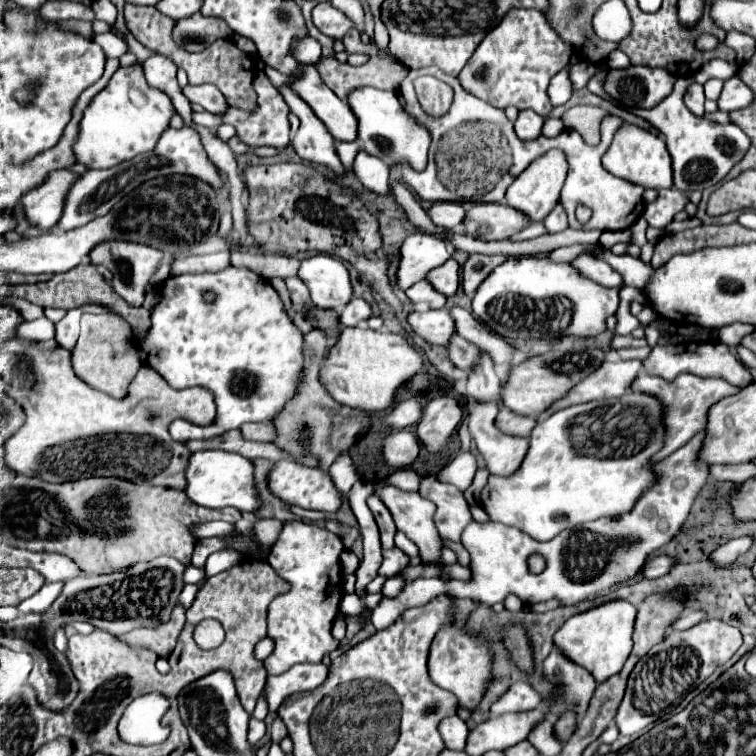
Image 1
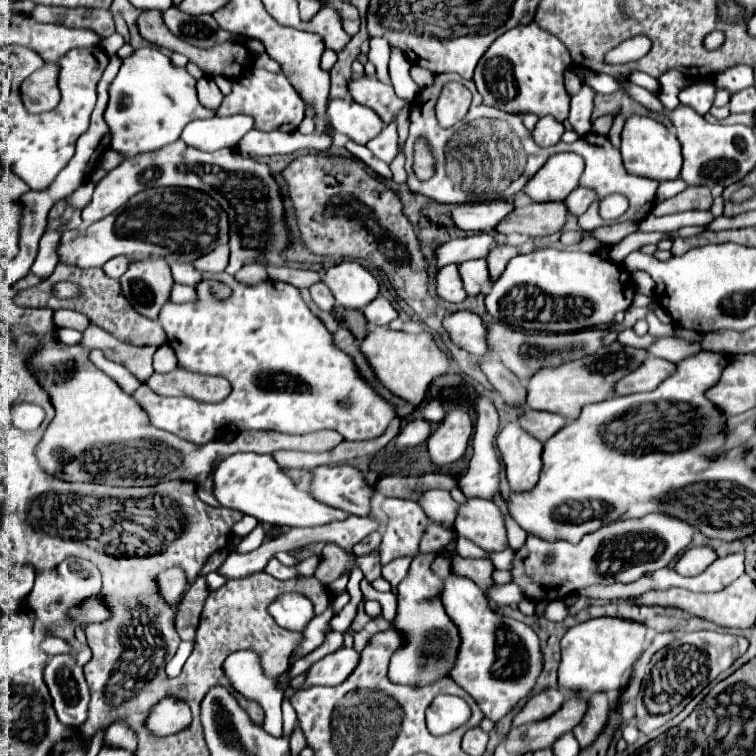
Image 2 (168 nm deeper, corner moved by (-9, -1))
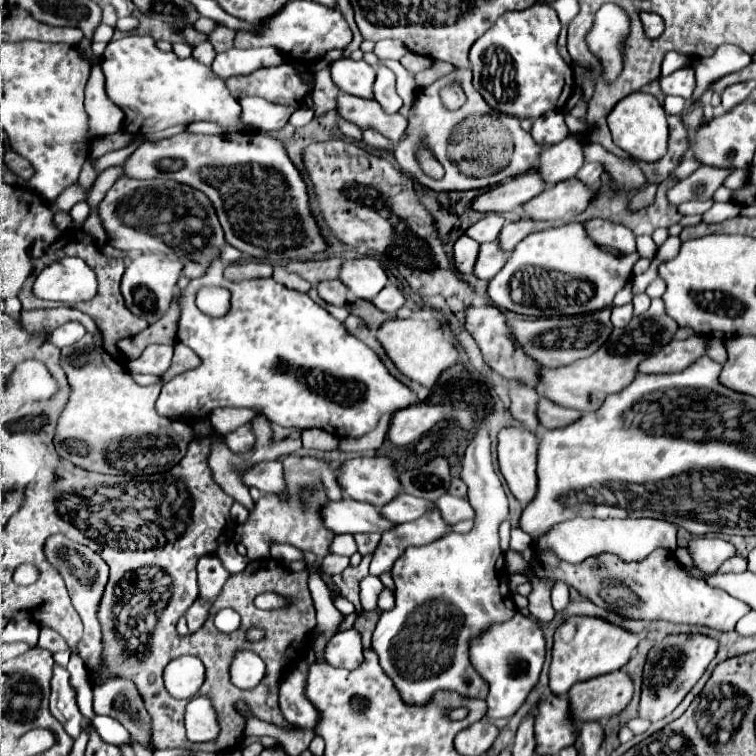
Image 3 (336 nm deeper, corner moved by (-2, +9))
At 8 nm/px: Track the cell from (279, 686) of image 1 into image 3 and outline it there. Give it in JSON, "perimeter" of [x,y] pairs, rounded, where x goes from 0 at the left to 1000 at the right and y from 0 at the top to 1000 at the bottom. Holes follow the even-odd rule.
{"perimeter":[[[462,832],[456,837],[446,837],[435,845],[427,874],[438,882],[454,882],[454,885],[470,885],[480,874],[480,853],[478,843],[470,832]]]}

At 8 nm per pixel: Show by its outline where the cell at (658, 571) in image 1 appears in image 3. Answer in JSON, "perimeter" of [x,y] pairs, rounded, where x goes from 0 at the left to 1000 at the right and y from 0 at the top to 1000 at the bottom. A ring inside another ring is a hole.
{"perimeter":[[[943,708],[914,710],[909,726],[917,739],[917,747],[933,758],[946,758],[962,737],[972,734],[972,724],[967,718]]]}

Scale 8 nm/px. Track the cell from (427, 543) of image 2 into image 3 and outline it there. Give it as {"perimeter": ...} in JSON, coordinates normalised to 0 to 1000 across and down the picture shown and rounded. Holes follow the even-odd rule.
{"perimeter":[[[586,655],[575,663],[583,684],[589,687],[589,692],[594,697],[599,697],[602,692],[607,692],[610,687],[626,687],[626,673],[620,668],[618,660],[607,660],[607,657],[597,657],[597,655]]]}

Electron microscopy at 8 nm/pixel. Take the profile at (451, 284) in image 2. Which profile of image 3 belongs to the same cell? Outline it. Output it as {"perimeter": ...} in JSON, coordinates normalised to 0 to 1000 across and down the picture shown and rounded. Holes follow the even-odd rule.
{"perimeter":[[[607,313],[599,324],[599,353],[610,361],[610,364],[620,364],[626,358],[628,343],[631,343],[631,332],[634,332],[634,321],[620,316],[620,313]]]}

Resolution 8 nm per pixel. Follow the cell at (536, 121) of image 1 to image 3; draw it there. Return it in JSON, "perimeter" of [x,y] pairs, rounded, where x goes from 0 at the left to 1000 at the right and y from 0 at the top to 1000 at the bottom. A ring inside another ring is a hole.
{"perimeter":[[[742,147],[721,149],[718,155],[710,155],[702,168],[702,181],[716,192],[731,192],[745,187],[753,179],[753,171],[745,160]]]}

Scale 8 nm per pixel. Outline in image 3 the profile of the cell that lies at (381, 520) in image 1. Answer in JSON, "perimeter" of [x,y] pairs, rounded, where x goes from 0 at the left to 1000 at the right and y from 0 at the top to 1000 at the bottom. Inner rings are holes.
{"perimeter":[[[570,673],[562,684],[554,684],[544,692],[522,694],[504,708],[504,716],[493,731],[491,742],[491,761],[504,761],[507,755],[517,755],[522,739],[541,724],[541,721],[562,721],[594,702],[591,692],[583,687],[581,676]]]}

